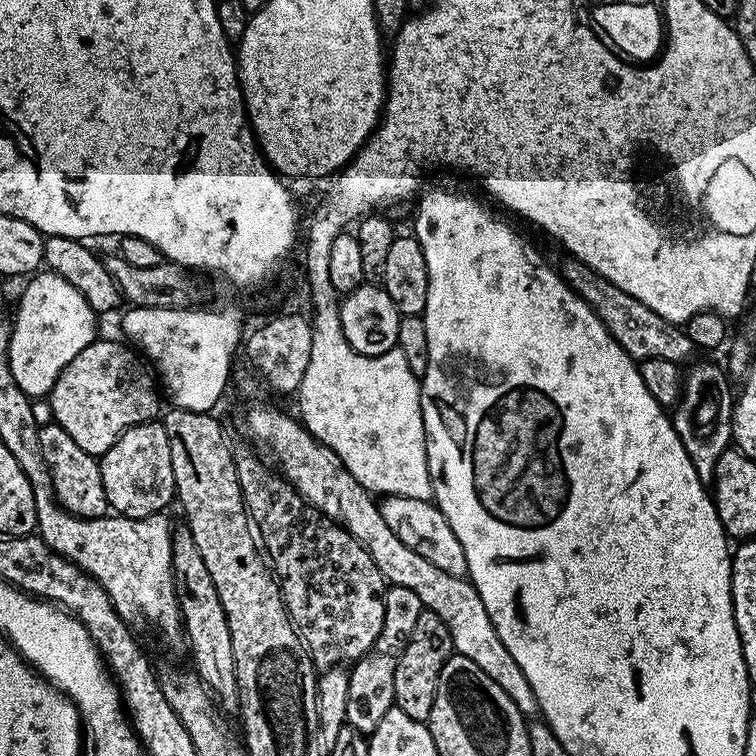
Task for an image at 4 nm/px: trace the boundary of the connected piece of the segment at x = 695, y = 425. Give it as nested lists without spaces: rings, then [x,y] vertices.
[[[708,360],[695,364],[691,365],[693,368],[688,373],[683,373],[682,391],[670,419],[682,446],[686,446],[686,454],[690,454],[690,462],[694,462],[694,470],[698,470],[698,478],[708,486],[714,478],[718,458],[722,458],[722,454],[733,443],[734,390],[728,386],[730,377],[721,365],[719,368]]]

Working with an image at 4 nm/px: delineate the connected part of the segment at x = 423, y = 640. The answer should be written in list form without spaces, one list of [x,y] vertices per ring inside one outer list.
[[[427,610],[418,614],[414,634],[410,634],[410,642],[406,642],[402,658],[398,658],[398,670],[394,670],[395,708],[402,710],[402,714],[410,714],[410,718],[427,722],[430,710],[434,710],[438,674],[442,674],[442,666],[446,666],[446,662],[453,655],[452,639],[450,630],[446,630],[446,622],[442,622],[438,614]]]

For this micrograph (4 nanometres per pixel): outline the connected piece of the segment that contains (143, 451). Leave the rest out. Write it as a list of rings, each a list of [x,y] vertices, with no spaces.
[[[148,420],[144,424],[127,428],[118,438],[118,442],[114,442],[114,446],[110,446],[110,450],[106,450],[106,454],[99,457],[99,461],[102,470],[102,486],[106,486],[108,506],[113,513],[126,516],[130,520],[141,520],[153,516],[156,512],[164,512],[171,500],[173,503],[176,496],[174,466],[170,462],[170,438],[166,438],[163,423]]]

